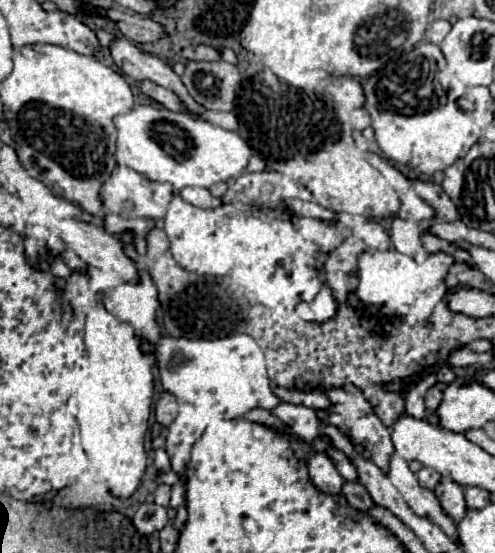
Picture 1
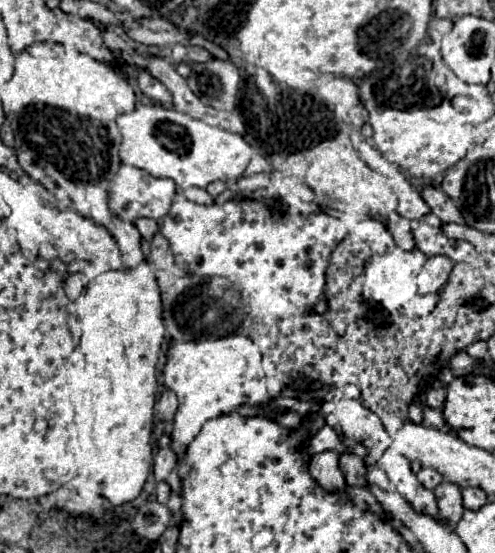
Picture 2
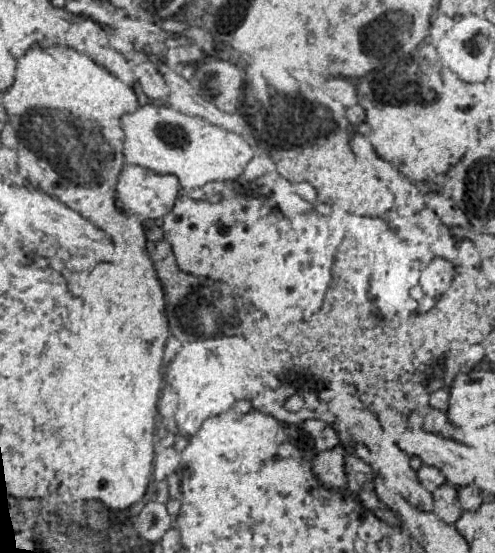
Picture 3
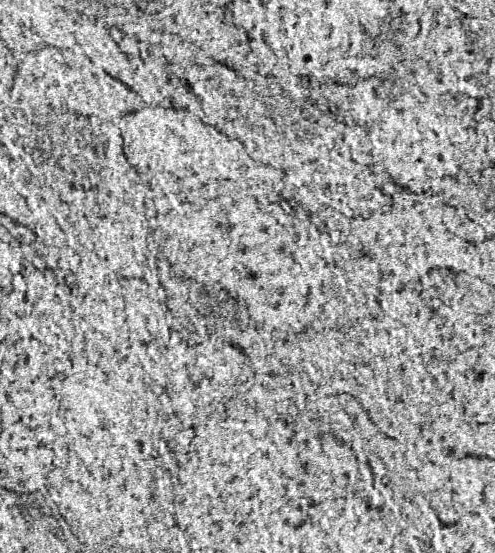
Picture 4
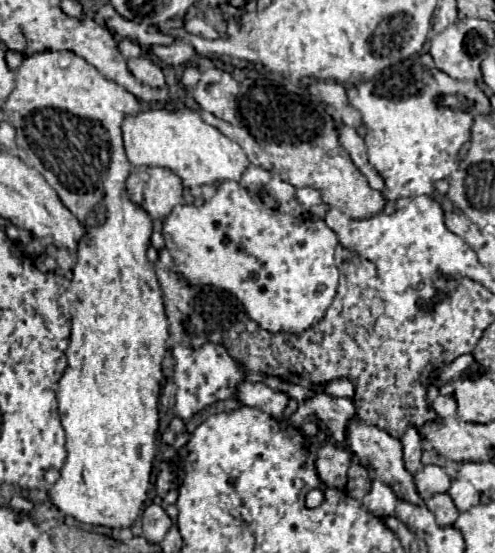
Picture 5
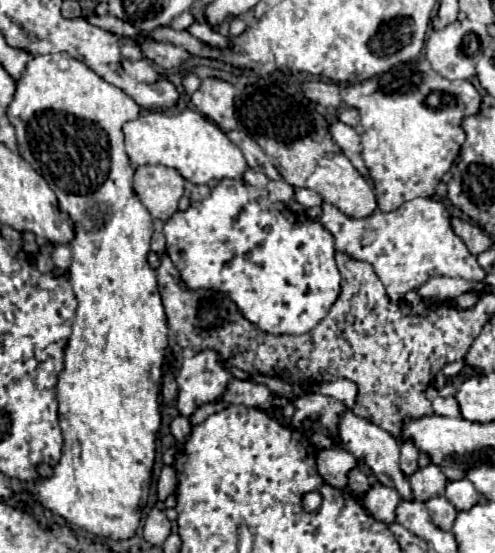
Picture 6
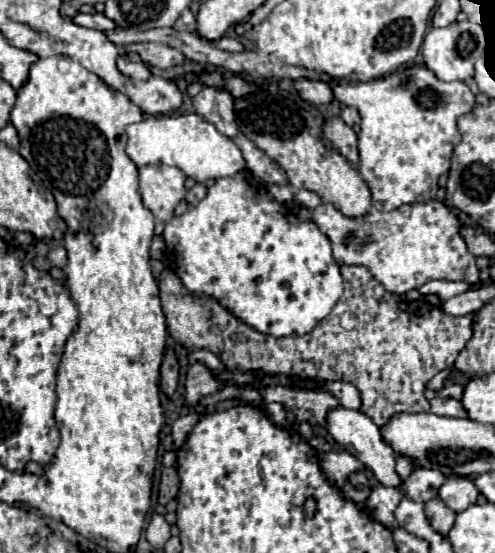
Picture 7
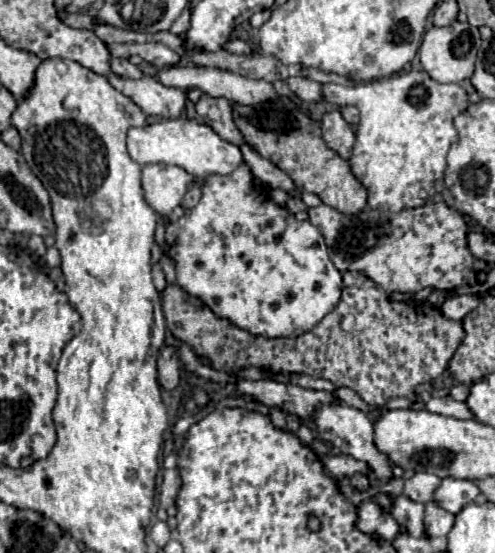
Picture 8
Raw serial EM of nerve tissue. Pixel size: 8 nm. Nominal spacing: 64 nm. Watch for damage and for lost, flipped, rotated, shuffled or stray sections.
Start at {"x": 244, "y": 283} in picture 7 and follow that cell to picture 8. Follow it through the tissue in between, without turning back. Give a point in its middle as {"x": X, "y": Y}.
{"x": 249, "y": 260}

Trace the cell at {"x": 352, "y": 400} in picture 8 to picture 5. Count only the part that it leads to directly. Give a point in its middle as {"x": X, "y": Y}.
{"x": 343, "y": 387}

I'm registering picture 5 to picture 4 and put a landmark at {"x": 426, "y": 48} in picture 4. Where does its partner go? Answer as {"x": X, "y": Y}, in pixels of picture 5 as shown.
{"x": 426, "y": 48}

